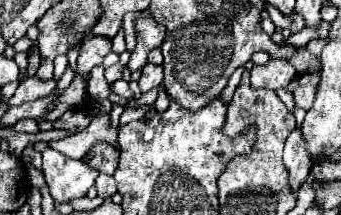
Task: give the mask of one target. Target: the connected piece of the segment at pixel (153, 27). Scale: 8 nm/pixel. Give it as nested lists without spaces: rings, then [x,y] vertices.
[[[151,17],[139,19],[137,21],[137,47],[131,53],[129,69],[139,71],[143,65],[147,65],[149,51],[153,51],[155,47],[161,47],[163,39],[165,39],[165,27],[155,23]]]

